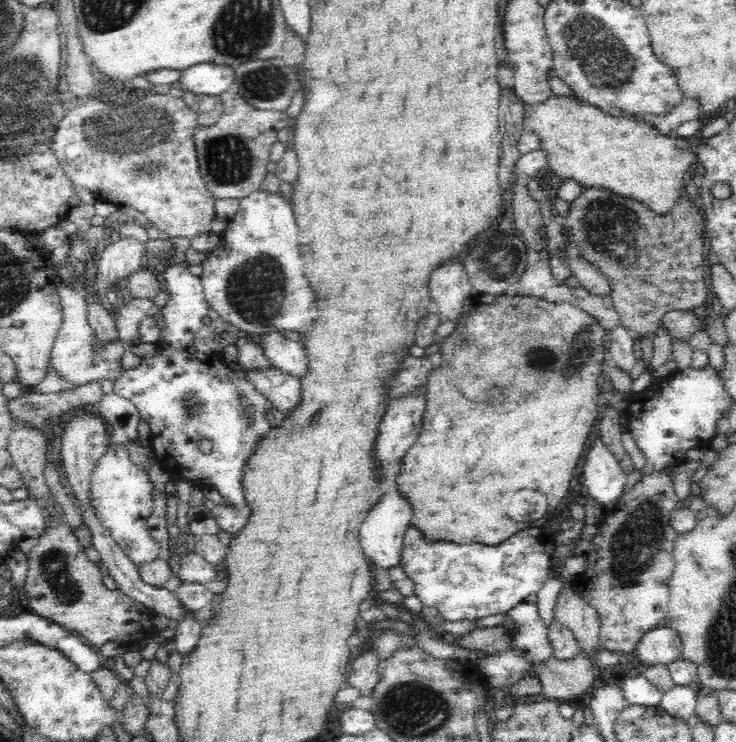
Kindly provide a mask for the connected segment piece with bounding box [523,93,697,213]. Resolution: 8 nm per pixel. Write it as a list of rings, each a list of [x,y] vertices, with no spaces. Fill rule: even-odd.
[[[552,93],[542,102],[524,104],[523,113],[526,132],[538,138],[548,168],[558,176],[636,199],[654,213],[667,213],[683,192],[686,172],[697,171],[697,155],[688,140],[660,136],[644,120],[610,116],[576,95]]]

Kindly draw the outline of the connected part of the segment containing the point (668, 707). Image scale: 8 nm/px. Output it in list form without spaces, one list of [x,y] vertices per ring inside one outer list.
[[[674,685],[672,690],[668,690],[662,695],[659,705],[668,714],[686,720],[694,715],[695,704],[701,689],[696,685]]]

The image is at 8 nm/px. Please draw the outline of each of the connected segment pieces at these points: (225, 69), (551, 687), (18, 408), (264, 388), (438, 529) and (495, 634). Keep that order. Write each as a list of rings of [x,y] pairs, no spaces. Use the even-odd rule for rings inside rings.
[[[194,64],[182,70],[179,81],[182,90],[208,97],[220,97],[234,82],[234,71],[228,65]]]
[[[578,649],[573,657],[550,658],[546,664],[538,666],[532,672],[542,685],[542,696],[557,702],[575,702],[584,690],[597,683],[598,675],[590,655],[584,649]]]
[[[87,382],[74,389],[60,390],[56,393],[40,393],[35,389],[8,399],[13,421],[26,421],[42,429],[45,425],[54,425],[72,409],[93,408],[104,396],[104,388],[99,382]]]
[[[264,367],[246,370],[250,382],[271,402],[271,406],[285,414],[299,403],[300,379],[282,368]]]
[[[502,294],[483,302],[475,301],[472,310],[460,317],[454,332],[442,342],[440,349],[442,353],[441,365],[436,369],[432,369],[427,376],[424,424],[422,424],[418,440],[406,452],[406,456],[402,458],[402,468],[399,469],[396,480],[398,484],[397,492],[404,496],[406,503],[410,504],[412,510],[414,510],[414,516],[412,516],[409,525],[420,530],[423,539],[426,538],[426,542],[430,544],[444,542],[456,545],[471,543],[498,545],[500,542],[514,536],[515,533],[520,532],[520,530],[525,530],[529,527],[544,527],[548,524],[547,519],[528,523],[514,522],[506,514],[506,508],[502,506],[502,494],[522,490],[522,488],[540,490],[542,494],[548,496],[548,502],[550,502],[548,514],[545,515],[546,518],[549,514],[554,514],[554,510],[562,503],[562,498],[568,495],[569,488],[571,488],[570,484],[572,484],[573,480],[574,468],[576,468],[578,460],[582,458],[584,442],[588,440],[590,426],[594,424],[596,414],[598,414],[600,403],[597,398],[600,389],[598,388],[597,380],[600,372],[605,368],[605,333],[606,331],[598,322],[598,319],[584,312],[578,306],[550,304],[544,299],[522,295],[508,297]]]
[[[503,625],[492,627],[474,627],[465,635],[450,638],[450,642],[470,650],[482,650],[485,654],[494,654],[510,648],[509,636],[512,631]]]

